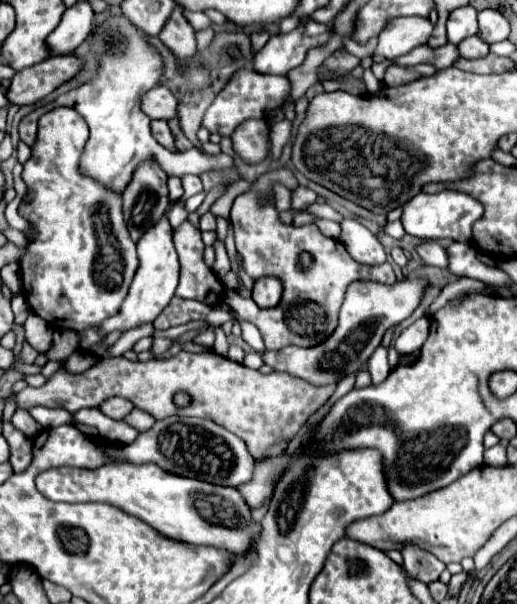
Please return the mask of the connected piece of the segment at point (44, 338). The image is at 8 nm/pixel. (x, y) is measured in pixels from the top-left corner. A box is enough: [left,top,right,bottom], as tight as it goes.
[23,313,53,353]

